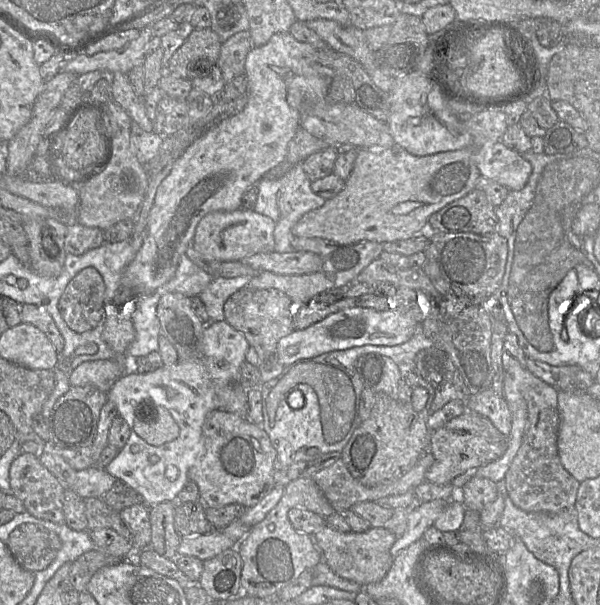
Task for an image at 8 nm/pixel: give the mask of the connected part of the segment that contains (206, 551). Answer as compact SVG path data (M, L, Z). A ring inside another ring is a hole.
M212 530L207 534L182 538L177 554L205 561L229 548L236 548L238 543L226 536L222 530Z

